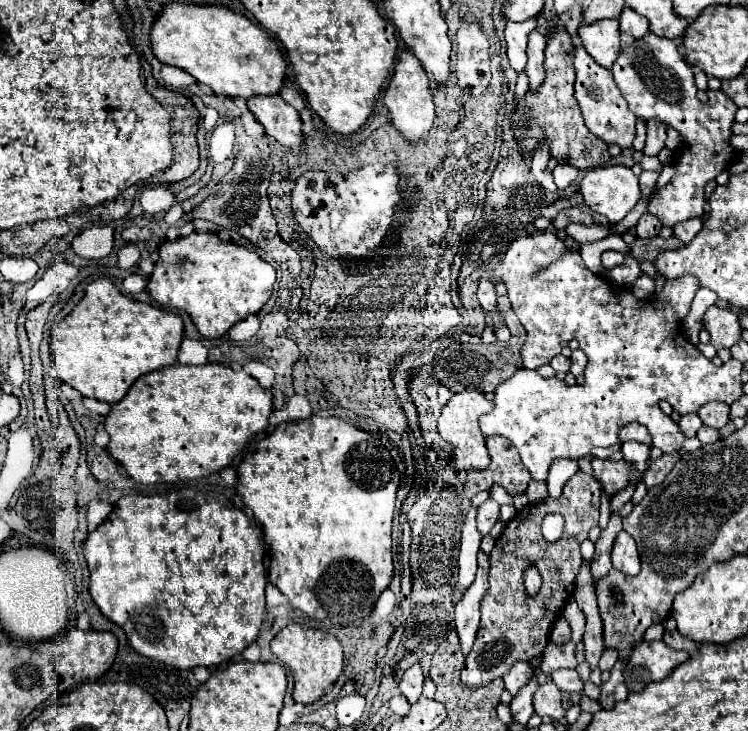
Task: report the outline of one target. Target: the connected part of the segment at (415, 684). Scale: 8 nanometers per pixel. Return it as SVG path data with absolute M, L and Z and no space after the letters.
M421 663L411 665L403 673L399 689L409 699L409 703L415 703L421 697L421 689L423 689L423 669L421 669Z

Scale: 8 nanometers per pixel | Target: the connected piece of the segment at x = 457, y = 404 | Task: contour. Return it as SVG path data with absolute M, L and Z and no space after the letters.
M463 391L463 393L455 393L451 397L451 401L443 407L441 417L439 417L439 433L441 437L453 445L453 461L457 471L467 471L471 467L477 469L485 469L489 463L489 453L485 447L485 437L479 429L479 417L487 411L491 411L493 403L491 399L487 399L487 395L483 391Z

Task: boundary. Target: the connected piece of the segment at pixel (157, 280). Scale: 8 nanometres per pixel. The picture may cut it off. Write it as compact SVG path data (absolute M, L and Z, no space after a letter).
M193 231L187 237L177 237L175 241L163 241L157 253L159 259L155 261L155 269L149 275L147 291L161 307L185 311L205 339L217 339L225 335L239 319L259 313L259 309L271 297L275 283L275 269L267 261L263 261L255 251L249 251L231 241L223 241L217 233Z

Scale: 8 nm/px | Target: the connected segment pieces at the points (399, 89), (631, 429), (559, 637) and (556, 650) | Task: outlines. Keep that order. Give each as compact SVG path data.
M403 49L403 53L399 55L399 61L395 65L395 73L391 77L391 83L385 91L383 97L387 109L391 111L391 119L393 125L411 141L417 141L419 137L423 137L435 119L435 105L433 105L433 97L431 97L431 83L427 73L423 71L419 59L415 59L415 55L409 49Z
M629 423L625 425L621 431L619 431L619 441L625 443L625 441L639 441L639 443L651 443L651 435L647 431L645 425L641 423Z
M559 617L555 621L553 629L551 629L551 641L565 643L565 641L569 641L569 637L571 637L571 627L569 627L569 623L563 617Z
M575 641L571 643L565 643L565 645L555 645L555 643L549 643L543 651L543 657L541 657L541 665L539 669L543 673L553 673L555 669L563 669L563 667L569 667L569 669L575 669L577 667L577 659L575 659Z

